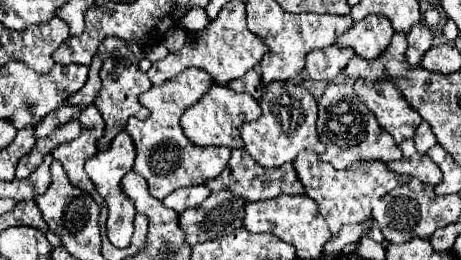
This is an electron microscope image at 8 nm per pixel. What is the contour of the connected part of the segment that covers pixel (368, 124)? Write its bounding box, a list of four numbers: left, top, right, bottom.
[317,84,401,170]

